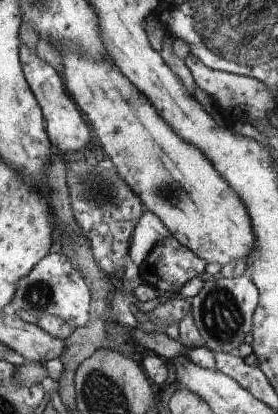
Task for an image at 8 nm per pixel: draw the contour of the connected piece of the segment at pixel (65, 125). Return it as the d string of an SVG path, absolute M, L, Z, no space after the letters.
M25 45L19 47L19 57L21 57L21 68L25 77L28 78L29 85L32 86L33 93L36 93L37 101L40 101L41 109L44 109L45 121L48 125L49 139L61 153L68 149L73 151L83 151L91 145L91 131L87 123L83 121L83 115L77 109L78 105L73 103L65 91L65 85L57 71L52 66L43 63L35 53L31 53Z

